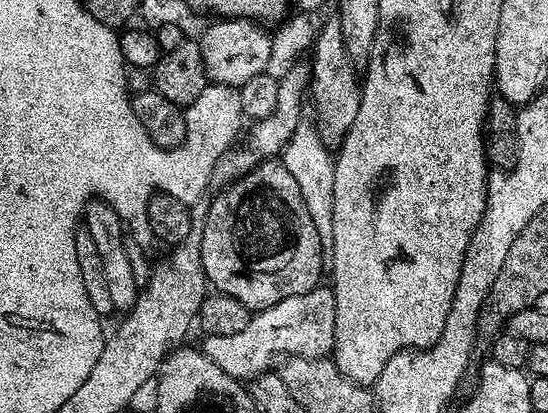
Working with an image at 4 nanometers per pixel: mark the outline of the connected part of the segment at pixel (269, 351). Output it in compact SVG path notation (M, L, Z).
M321 284L315 290L299 294L298 296L286 296L286 300L278 300L278 304L274 304L265 310L255 311L248 319L248 326L242 328L242 332L234 332L234 336L214 336L207 335L203 340L202 349L206 356L210 356L210 360L214 360L214 364L218 364L218 368L222 368L222 372L226 372L231 378L238 378L241 380L251 380L257 378L260 374L269 373L273 369L272 361L283 359L285 356L289 358L326 358L333 353L336 345L336 337L334 336L334 312L336 311L336 297L332 295L331 289L327 285Z

